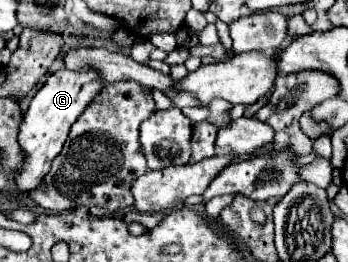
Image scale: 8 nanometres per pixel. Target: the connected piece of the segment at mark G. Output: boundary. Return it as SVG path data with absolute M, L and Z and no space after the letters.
M59 69L51 73L45 85L33 95L29 109L23 115L23 123L19 129L19 145L25 153L25 165L17 173L17 189L31 191L35 189L41 179L47 175L51 161L59 155L71 125L79 119L79 115L87 109L87 105L101 93L105 87L97 69L83 69L83 71L69 71Z

